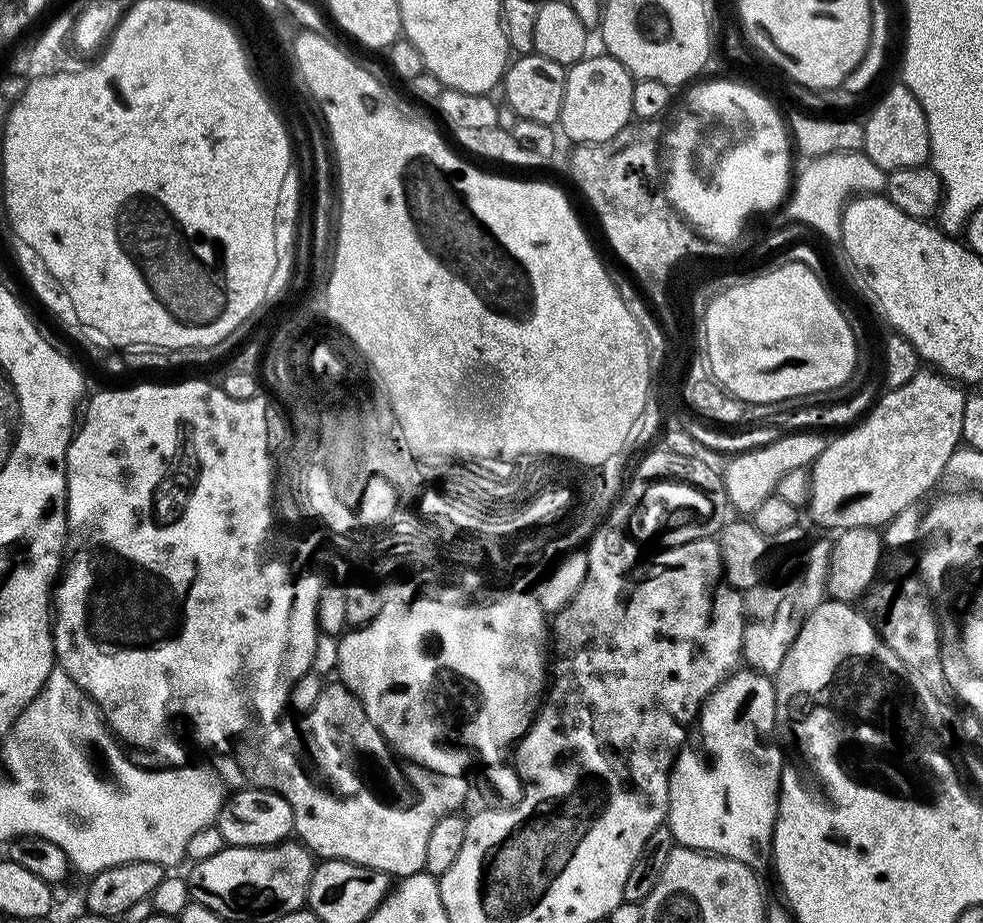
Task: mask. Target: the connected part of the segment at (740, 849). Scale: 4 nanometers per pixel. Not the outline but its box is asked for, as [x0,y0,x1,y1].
[666,671,784,866]

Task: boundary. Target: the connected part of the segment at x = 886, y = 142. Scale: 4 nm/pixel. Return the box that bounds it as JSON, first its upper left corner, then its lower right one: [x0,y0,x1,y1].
[864,88,929,170]

